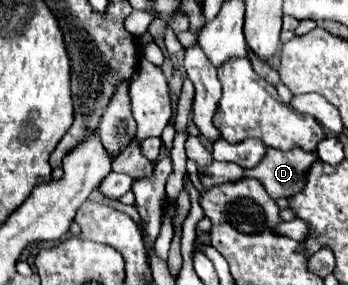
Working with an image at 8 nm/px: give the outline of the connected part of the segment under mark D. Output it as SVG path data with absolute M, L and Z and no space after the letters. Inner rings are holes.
M298 146L288 152L268 148L262 162L256 168L246 170L246 176L260 180L274 200L288 198L304 188L308 170L316 160L316 152L306 152Z

